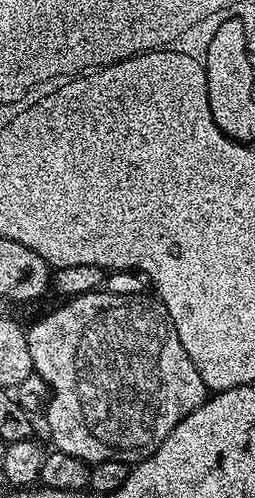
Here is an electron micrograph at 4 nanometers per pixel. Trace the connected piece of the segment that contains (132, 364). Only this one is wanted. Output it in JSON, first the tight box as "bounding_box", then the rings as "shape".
{"bounding_box":[28,291,208,466],"shape":[[[106,291],[67,299],[55,312],[29,325],[28,354],[32,354],[36,375],[50,387],[50,405],[44,419],[50,427],[51,445],[91,466],[113,460],[133,466],[139,460],[147,460],[174,427],[208,399],[208,389],[196,366],[192,366],[192,358],[180,346],[161,300],[150,294],[117,296]]]}

